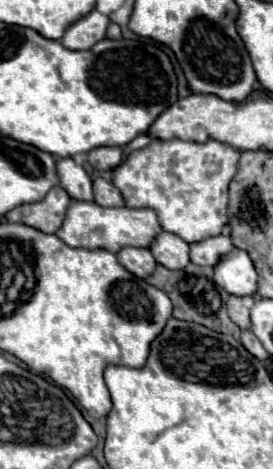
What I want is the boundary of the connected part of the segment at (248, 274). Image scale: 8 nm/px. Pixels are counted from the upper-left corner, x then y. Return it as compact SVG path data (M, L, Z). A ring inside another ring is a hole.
M235 248L231 254L223 254L215 264L215 282L235 296L255 296L257 292L257 272L253 268L247 252Z

